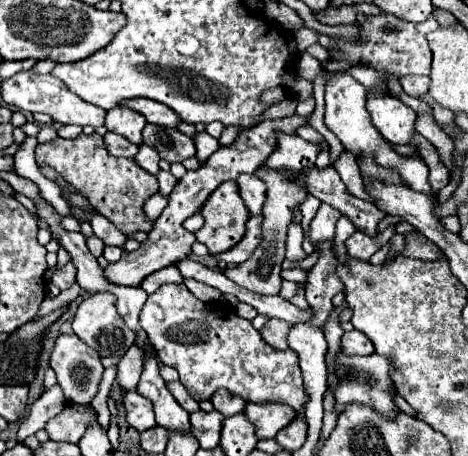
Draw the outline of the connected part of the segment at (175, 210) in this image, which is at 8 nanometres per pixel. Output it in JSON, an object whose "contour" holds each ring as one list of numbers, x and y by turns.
{"contour":[[297,113,283,117,283,119,265,119,257,127,245,129,243,133,239,133,237,139,233,141,233,145,221,147,219,151,215,151,207,159,207,163,203,163,197,171,187,171,185,177,179,179,175,189,171,191,169,205,163,209,161,217,155,221,155,227,151,229,149,239,143,241,137,251,133,251,133,253,125,251,117,263,109,263,105,267,105,277,109,277,109,281,113,281,113,285,139,287,147,275,185,259,191,253,195,235,185,231,181,227,181,223,187,217,195,215,201,209,203,201,207,201,209,193,213,193,221,183,225,183,229,179,237,179,241,173,255,173,263,165,263,161,267,161,269,153,273,153,273,149,277,149,277,131,281,131,285,135,295,135,299,127,307,125,307,121,309,121,309,117,301,117]]}

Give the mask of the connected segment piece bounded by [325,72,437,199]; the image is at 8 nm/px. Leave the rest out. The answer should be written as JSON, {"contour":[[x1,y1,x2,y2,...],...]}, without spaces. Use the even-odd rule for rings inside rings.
{"contour":[[347,72,333,73,331,79,325,83,325,125,339,137,343,147,347,151,351,151,355,157,371,155,379,165,391,167,391,169,399,171,401,177,407,181,407,185,411,189,421,191,421,193,431,195,431,197,437,199,437,195,431,191,431,185,427,181,429,167,421,159,417,159,417,157,403,157,403,155,395,153,389,147,389,143,381,137,381,133,371,123,369,113,365,109,365,99,367,99,367,89,361,83,357,83]]}

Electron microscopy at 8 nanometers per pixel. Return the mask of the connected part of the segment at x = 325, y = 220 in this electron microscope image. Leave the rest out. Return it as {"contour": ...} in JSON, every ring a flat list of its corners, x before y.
{"contour":[[321,203,317,215,311,221,311,229,309,229,311,239,313,241,319,241,319,239,331,239,333,241,333,237,335,237,335,223,337,223,339,217,341,215,339,215,337,209,333,209,331,205]]}

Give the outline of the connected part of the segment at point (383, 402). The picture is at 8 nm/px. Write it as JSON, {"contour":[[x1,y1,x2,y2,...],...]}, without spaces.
{"contour":[[339,351,337,359,335,359,335,371,327,377,327,387,333,389,333,397,335,397,335,411,343,413,349,403,361,403,361,405,373,407,373,411,377,411,385,417,395,417,399,413,399,409,393,403,393,393,397,391,393,385,393,379,391,379,393,367,395,365,389,363,387,357,381,357,377,353,349,357,343,351]]}

